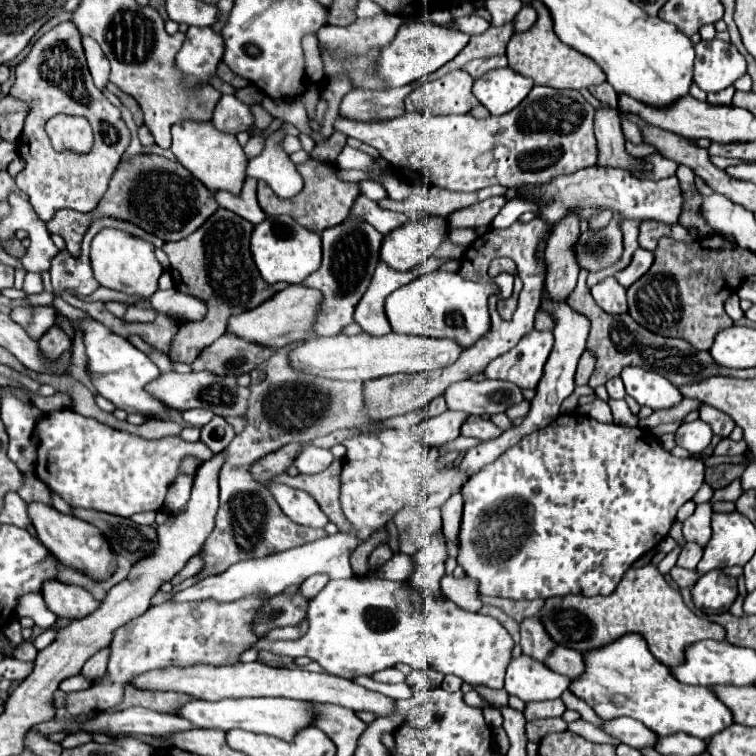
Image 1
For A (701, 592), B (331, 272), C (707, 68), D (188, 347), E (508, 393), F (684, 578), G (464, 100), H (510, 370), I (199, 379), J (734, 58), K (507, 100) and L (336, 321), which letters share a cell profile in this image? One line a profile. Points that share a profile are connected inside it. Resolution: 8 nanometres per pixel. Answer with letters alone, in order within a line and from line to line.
A
B L
C J
D
E
F
G
H
I
K

